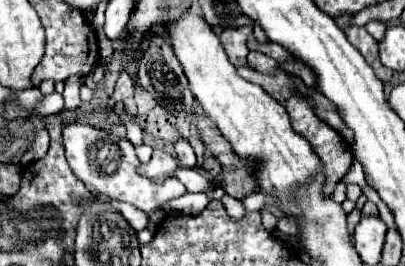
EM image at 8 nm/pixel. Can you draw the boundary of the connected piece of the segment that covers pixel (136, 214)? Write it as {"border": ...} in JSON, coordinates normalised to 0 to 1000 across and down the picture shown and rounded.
{"border":[[[264,752],[264,767],[294,782],[294,797],[309,812],[309,827],[343,872],[363,850],[363,827],[358,827],[358,797],[333,782],[328,767],[304,767],[304,759],[289,759],[289,752]]]}

